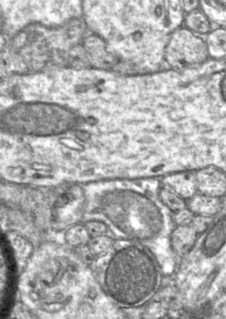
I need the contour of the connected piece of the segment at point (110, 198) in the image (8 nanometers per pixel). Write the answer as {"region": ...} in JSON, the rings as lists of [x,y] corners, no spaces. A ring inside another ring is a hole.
{"region":[[[158,177],[100,180],[82,184],[85,201],[81,223],[101,221],[108,226],[114,240],[138,241],[147,247],[161,268],[162,288],[175,284],[174,273],[180,266],[181,258],[171,246],[171,234],[176,225],[172,217],[173,212],[159,198],[161,187],[161,180]]]}

